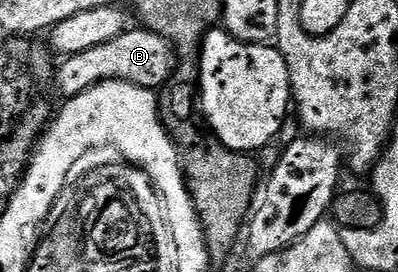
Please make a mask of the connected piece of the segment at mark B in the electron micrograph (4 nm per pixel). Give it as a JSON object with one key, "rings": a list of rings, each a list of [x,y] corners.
{"rings":[[[129,29],[123,31],[118,37],[114,37],[114,41],[106,41],[106,45],[94,45],[94,49],[86,49],[77,55],[67,56],[63,60],[64,63],[55,68],[54,71],[54,87],[60,90],[64,97],[73,95],[81,95],[86,89],[90,89],[99,83],[105,83],[107,79],[121,79],[124,83],[133,83],[139,87],[147,87],[149,89],[164,89],[169,86],[168,83],[178,71],[178,56],[175,47],[170,41],[166,41],[166,37],[162,37],[158,33],[147,29]]]}

